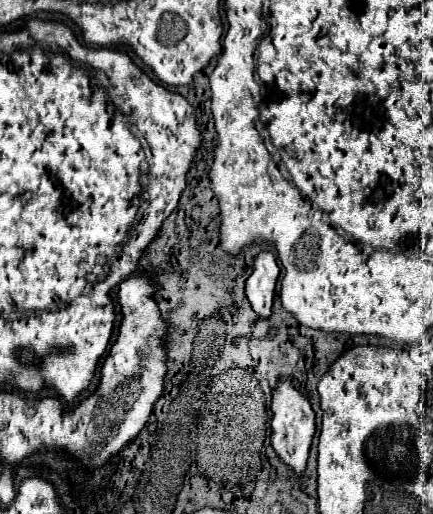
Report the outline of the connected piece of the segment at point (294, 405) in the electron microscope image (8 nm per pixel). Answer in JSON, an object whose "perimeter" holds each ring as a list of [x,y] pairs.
{"perimeter":[[[280,376],[274,392],[272,392],[272,420],[271,426],[271,445],[276,454],[282,458],[282,462],[286,462],[296,474],[302,474],[306,468],[306,460],[308,460],[308,450],[310,450],[310,442],[314,436],[314,412],[310,408],[308,398],[298,392],[292,384],[290,376]]]}

